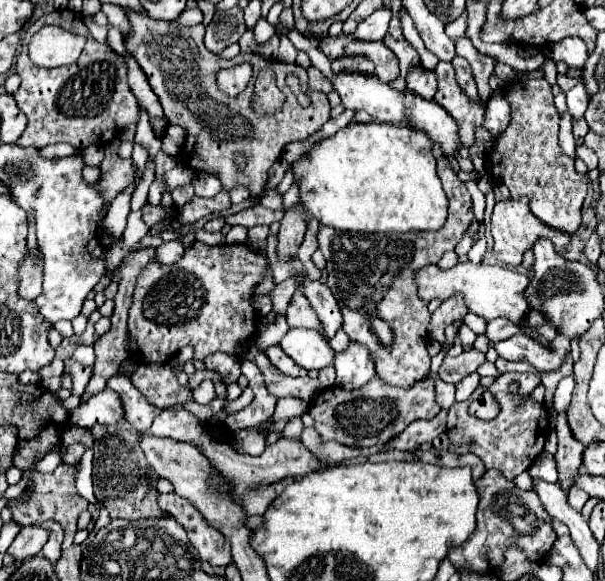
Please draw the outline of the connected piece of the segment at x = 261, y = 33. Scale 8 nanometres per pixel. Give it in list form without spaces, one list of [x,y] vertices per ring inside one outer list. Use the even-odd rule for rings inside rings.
[[[260,18],[259,21],[257,21],[257,25],[255,25],[255,39],[257,39],[259,43],[265,43],[267,39],[271,39],[275,33],[275,27],[269,25],[266,18]]]

